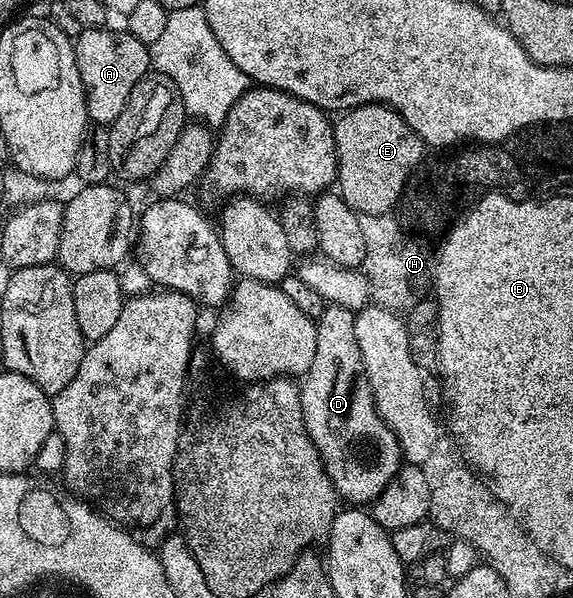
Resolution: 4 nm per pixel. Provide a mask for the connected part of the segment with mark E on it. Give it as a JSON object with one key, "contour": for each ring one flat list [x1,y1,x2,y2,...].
{"contour":[[379,102,353,106,335,119,332,135,336,145,338,193,351,210,361,216,375,216,389,204,401,201,404,185,414,164,424,155,426,143,392,107]]}

